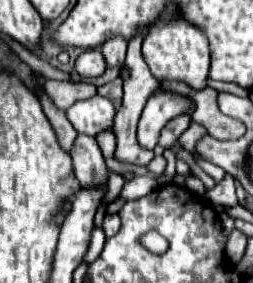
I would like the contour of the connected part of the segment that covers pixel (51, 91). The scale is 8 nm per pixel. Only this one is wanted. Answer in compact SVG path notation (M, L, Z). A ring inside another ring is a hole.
M43 80L43 92L55 102L57 108L67 110L73 102L95 96L95 94L97 94L97 88L95 88L95 84L91 84L91 82Z

